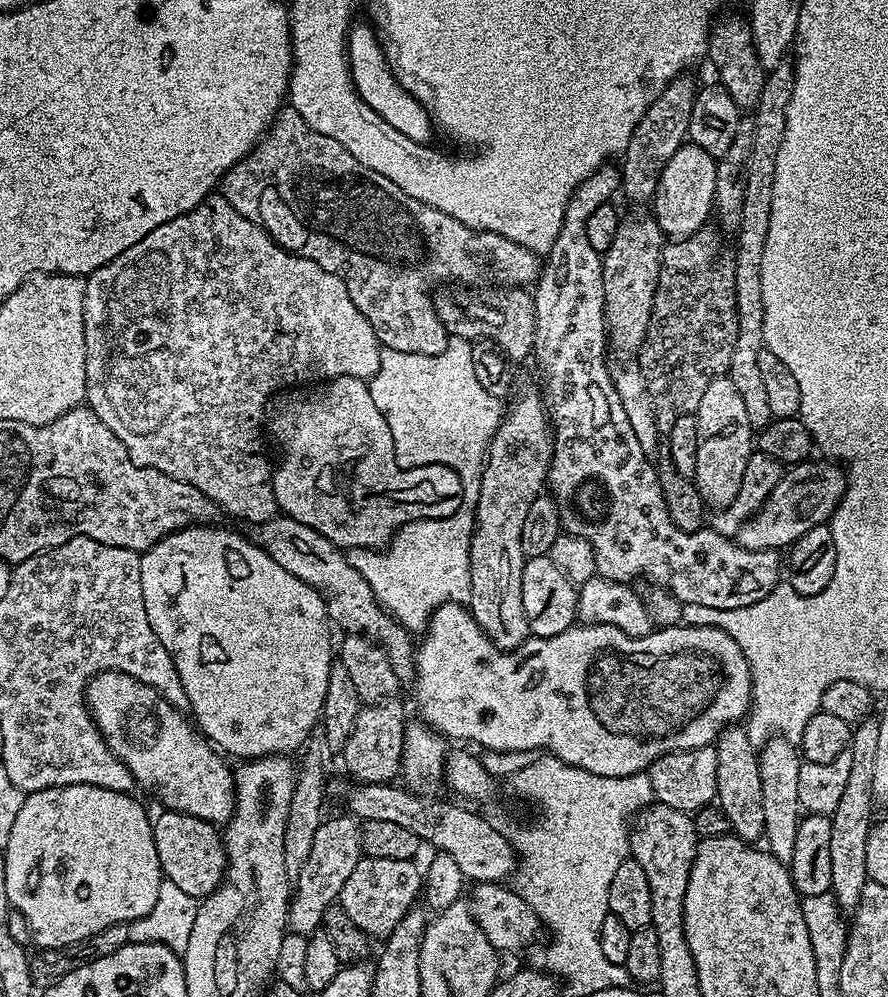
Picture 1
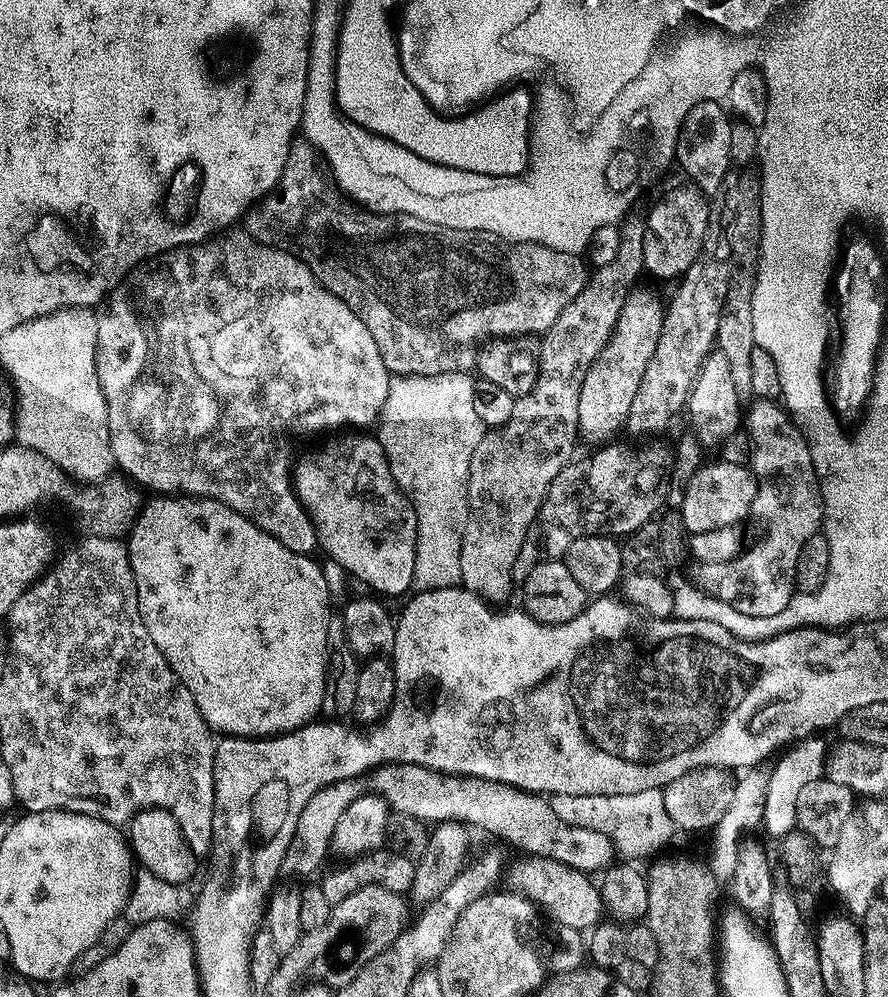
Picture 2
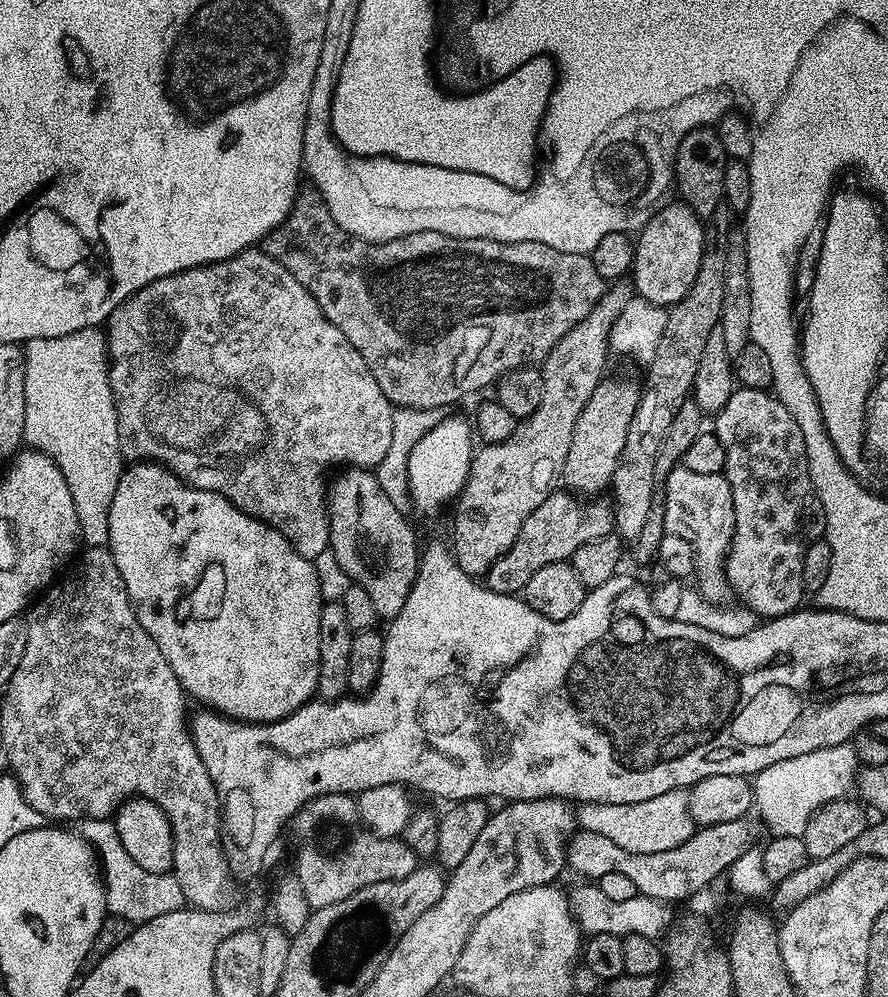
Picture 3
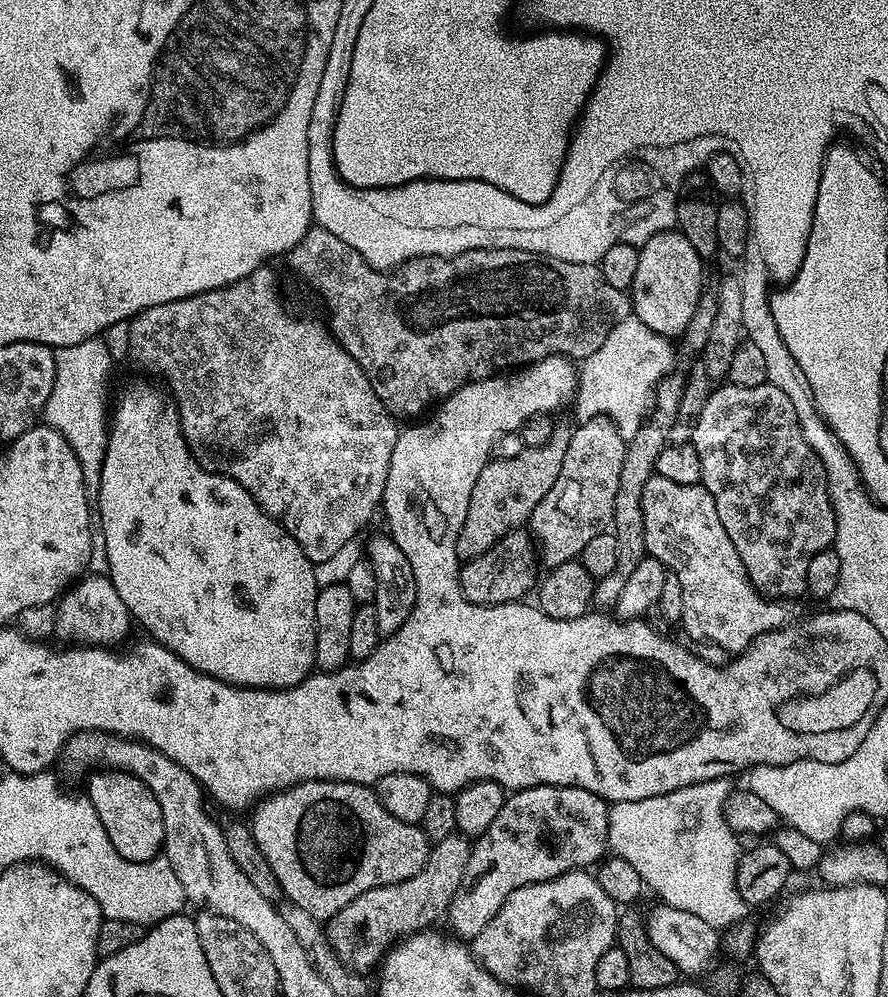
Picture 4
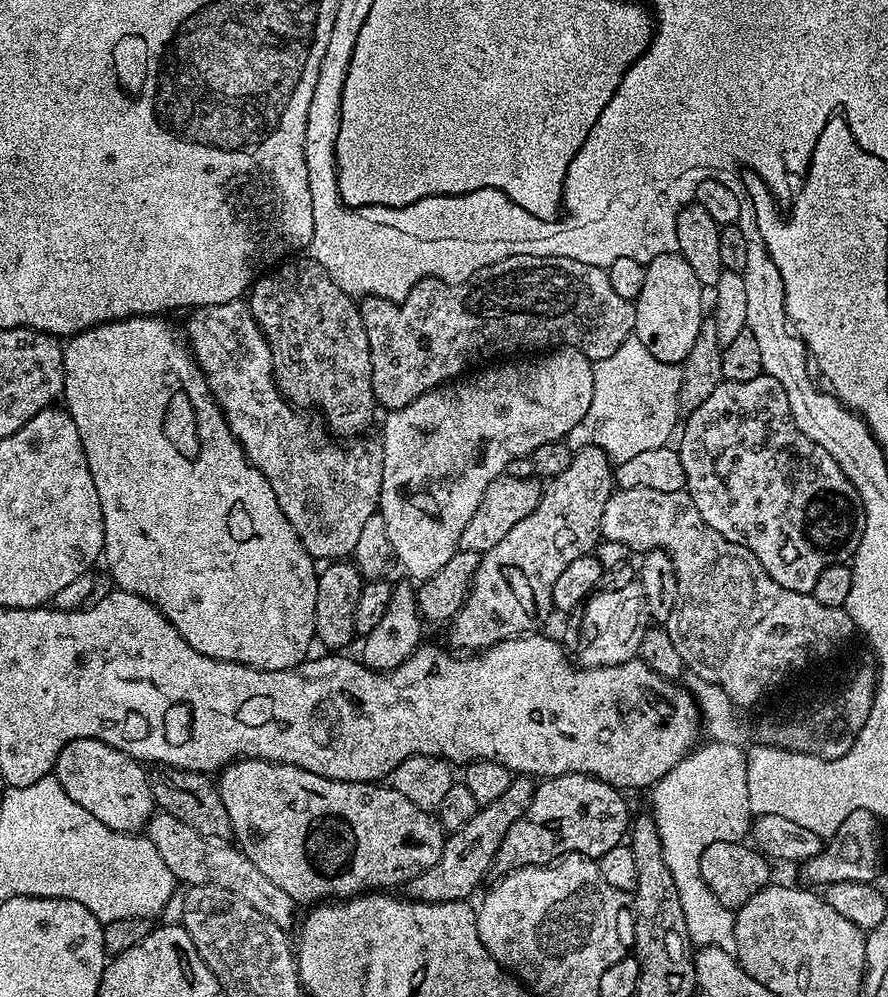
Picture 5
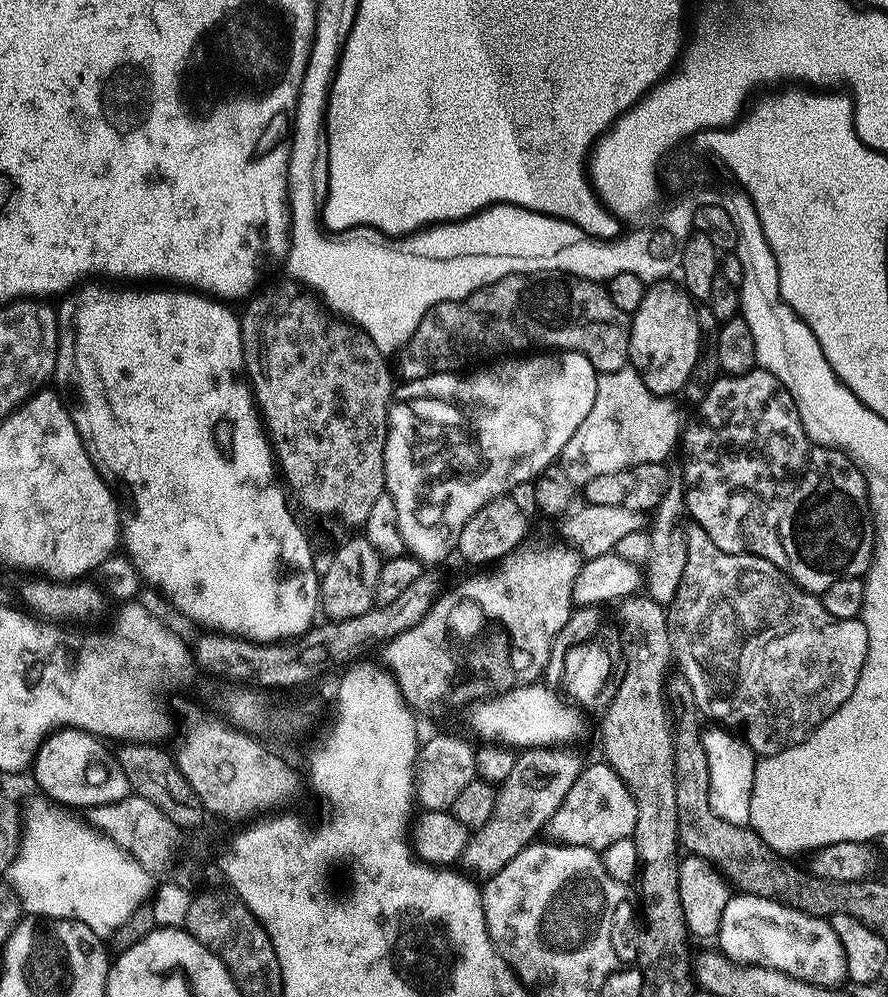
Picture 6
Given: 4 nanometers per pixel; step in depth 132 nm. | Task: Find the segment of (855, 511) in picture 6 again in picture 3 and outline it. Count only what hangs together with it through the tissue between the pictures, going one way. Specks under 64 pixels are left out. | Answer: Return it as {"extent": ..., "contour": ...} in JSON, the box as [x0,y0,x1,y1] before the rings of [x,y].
{"extent":[714,387,824,618],"contour":[[[737,387],[732,393],[730,402],[722,406],[719,412],[715,413],[714,433],[721,440],[725,450],[725,464],[723,475],[728,477],[730,486],[734,489],[736,498],[736,533],[732,535],[732,547],[728,549],[728,559],[724,561],[724,577],[728,579],[728,584],[732,587],[735,599],[740,599],[739,603],[747,608],[749,612],[755,612],[757,617],[771,618],[774,616],[784,616],[788,612],[797,611],[801,607],[800,599],[806,596],[804,583],[802,582],[802,562],[806,558],[806,550],[815,542],[821,539],[824,534],[824,507],[814,490],[814,482],[810,482],[810,470],[808,469],[808,459],[806,458],[806,442],[802,442],[802,430],[798,430],[798,422],[790,418],[790,410],[782,406],[782,402],[771,391],[763,388],[741,388]]]}

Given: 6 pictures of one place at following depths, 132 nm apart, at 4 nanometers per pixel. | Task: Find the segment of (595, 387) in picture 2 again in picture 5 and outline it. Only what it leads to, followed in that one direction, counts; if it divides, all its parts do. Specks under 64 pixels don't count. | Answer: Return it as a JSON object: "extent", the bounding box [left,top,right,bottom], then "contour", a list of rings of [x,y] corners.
{"extent":[447,447,614,654],"contour":[[[593,447],[573,451],[572,461],[566,470],[543,485],[538,506],[534,506],[534,510],[530,510],[522,522],[517,522],[510,529],[510,534],[498,542],[498,546],[481,555],[478,570],[468,585],[468,596],[458,614],[447,625],[449,646],[465,648],[465,653],[476,654],[511,636],[535,633],[539,629],[536,627],[548,615],[553,615],[554,581],[560,577],[562,570],[566,570],[566,566],[570,566],[570,562],[574,562],[574,558],[589,555],[601,539],[602,510],[606,510],[606,502],[612,497],[613,491],[614,464],[607,453]]]}

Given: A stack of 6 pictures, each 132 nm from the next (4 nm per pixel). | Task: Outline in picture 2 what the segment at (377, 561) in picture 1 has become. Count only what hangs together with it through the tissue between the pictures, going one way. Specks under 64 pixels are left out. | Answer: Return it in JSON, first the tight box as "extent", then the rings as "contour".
{"extent":[378,371,486,589],"contour":[[[467,371],[437,376],[397,375],[389,383],[384,405],[380,407],[378,439],[384,448],[396,485],[407,494],[416,510],[416,557],[412,584],[417,589],[455,588],[460,584],[460,551],[468,521],[468,475],[470,458],[486,431],[474,411],[476,385]]]}

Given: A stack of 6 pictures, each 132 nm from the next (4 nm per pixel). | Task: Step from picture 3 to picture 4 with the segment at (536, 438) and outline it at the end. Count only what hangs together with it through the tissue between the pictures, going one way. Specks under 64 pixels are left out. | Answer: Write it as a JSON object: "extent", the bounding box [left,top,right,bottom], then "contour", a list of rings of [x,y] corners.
{"extent":[456,426,572,561],"contour":[[[556,426],[552,437],[537,448],[525,447],[518,458],[495,458],[478,474],[474,490],[470,494],[470,510],[466,510],[466,522],[458,534],[456,553],[461,561],[472,560],[478,554],[490,550],[507,532],[529,523],[534,506],[550,494],[550,486],[558,482],[558,470],[562,470],[562,458],[566,458],[566,446],[572,437],[572,428]]]}

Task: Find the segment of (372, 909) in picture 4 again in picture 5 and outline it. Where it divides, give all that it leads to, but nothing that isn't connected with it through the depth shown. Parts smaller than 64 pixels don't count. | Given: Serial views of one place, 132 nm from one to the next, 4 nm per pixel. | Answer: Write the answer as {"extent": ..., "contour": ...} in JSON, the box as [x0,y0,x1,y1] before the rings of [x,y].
{"extent":[406,774,536,904],"contour":[[[520,774],[510,782],[506,794],[494,802],[477,807],[474,818],[466,822],[458,831],[451,833],[444,841],[442,858],[430,866],[418,878],[409,880],[406,885],[406,896],[410,900],[421,900],[424,904],[441,904],[455,900],[467,901],[468,895],[484,880],[484,875],[493,871],[498,854],[498,846],[502,846],[502,838],[506,838],[506,830],[522,816],[526,806],[530,806],[532,795],[536,792],[536,784],[529,777]]]}

